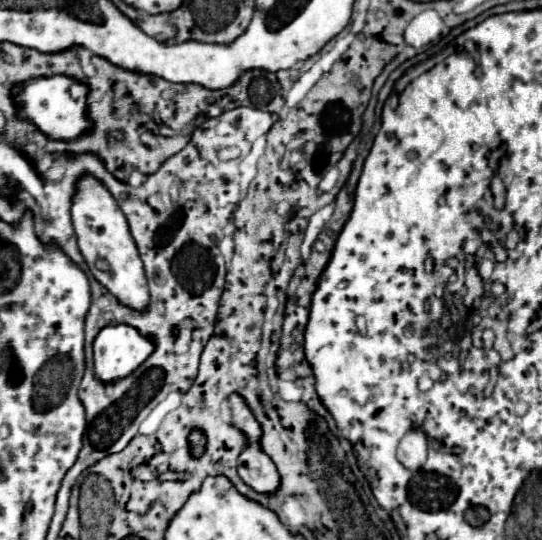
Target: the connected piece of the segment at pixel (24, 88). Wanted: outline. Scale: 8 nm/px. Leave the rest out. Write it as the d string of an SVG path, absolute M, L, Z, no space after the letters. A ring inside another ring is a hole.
M55 74L55 76L33 78L29 82L13 86L11 98L13 98L19 120L31 122L49 140L73 142L79 136L91 132L93 128L93 120L89 118L89 102L87 102L89 90L91 88L85 82L79 82L73 76Z

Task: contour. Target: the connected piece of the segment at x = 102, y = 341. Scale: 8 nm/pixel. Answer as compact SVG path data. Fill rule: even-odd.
M127 324L105 326L93 344L95 376L103 384L113 384L133 374L153 352L153 342Z

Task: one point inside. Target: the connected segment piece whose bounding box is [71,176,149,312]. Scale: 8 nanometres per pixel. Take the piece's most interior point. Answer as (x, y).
(102, 232)

